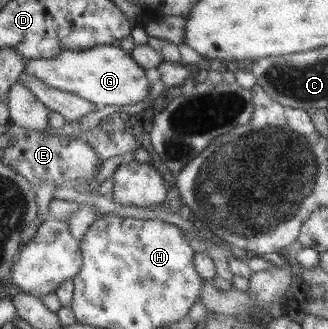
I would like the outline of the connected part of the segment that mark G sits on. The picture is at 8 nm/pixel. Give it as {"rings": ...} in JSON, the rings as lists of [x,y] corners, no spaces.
{"rings":[[[115,44],[97,45],[82,51],[59,51],[50,59],[29,59],[23,72],[34,74],[46,85],[77,95],[96,107],[132,105],[142,101],[151,79],[151,74],[138,67],[129,52],[122,51]]]}

